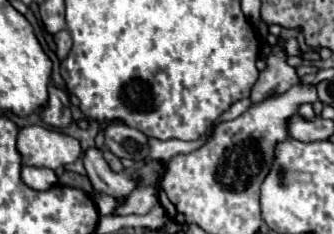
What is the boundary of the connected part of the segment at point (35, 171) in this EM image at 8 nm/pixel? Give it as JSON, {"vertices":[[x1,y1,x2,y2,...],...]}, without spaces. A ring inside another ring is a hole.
{"vertices":[[23,167,21,175,23,175,23,181,31,189,37,189,37,191,51,189,57,183,55,171,53,169,47,169,47,167]]}

